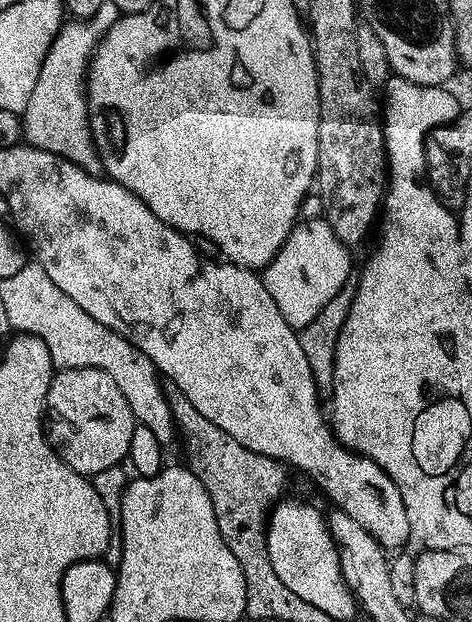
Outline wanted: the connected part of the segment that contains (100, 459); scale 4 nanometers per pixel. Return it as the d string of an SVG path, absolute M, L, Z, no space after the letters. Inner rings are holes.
M64 367L55 370L46 398L44 430L50 447L58 454L58 458L64 460L76 473L93 477L113 472L117 468L114 466L130 454L135 426L134 414L132 409L128 409L124 393L120 393L120 385L116 385L116 381L108 377L108 373L91 367Z

